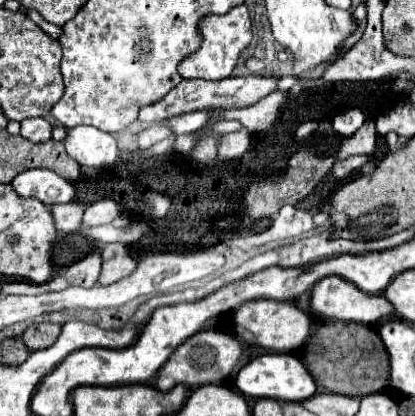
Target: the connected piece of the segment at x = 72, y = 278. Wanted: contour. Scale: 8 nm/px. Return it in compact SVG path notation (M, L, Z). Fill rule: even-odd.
M88 254L84 260L72 264L64 276L58 276L58 278L46 282L46 286L52 292L64 290L68 286L92 288L98 282L98 274L100 274L100 256L98 254Z

